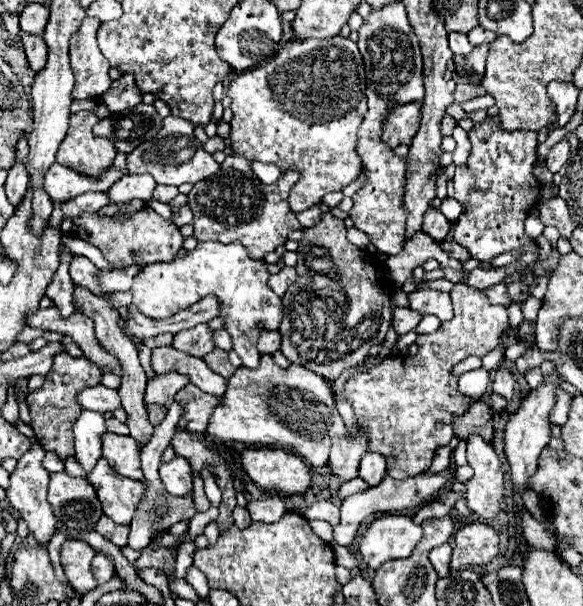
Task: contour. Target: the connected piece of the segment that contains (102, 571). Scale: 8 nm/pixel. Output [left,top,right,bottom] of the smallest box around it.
[91,552,115,584]

